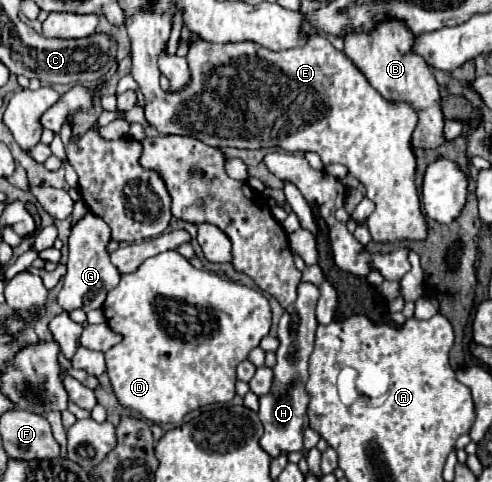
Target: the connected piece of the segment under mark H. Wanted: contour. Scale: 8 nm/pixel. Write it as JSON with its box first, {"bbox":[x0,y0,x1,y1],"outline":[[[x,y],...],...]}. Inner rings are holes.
{"bbox":[259,283,319,457],"outline":[[[299,283],[297,287],[297,301],[289,305],[279,321],[279,349],[277,349],[277,365],[273,387],[267,395],[263,395],[261,407],[259,407],[259,419],[265,427],[265,433],[261,437],[261,447],[271,457],[279,457],[283,451],[301,451],[303,449],[303,429],[305,429],[305,411],[309,403],[309,395],[305,391],[307,381],[307,361],[313,351],[313,333],[317,329],[315,319],[315,305],[319,299],[319,289],[313,283]]]}

